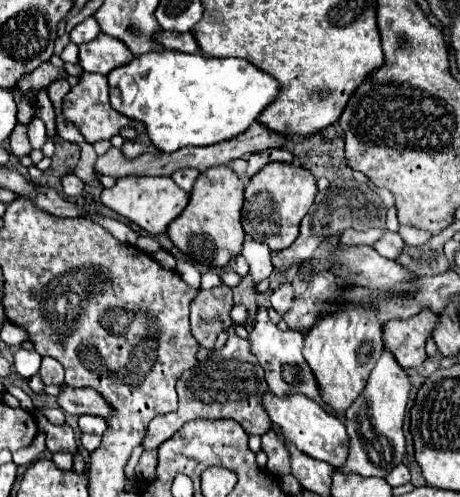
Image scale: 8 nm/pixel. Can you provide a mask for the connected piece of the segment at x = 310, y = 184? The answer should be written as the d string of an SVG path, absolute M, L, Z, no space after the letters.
M269 163L259 173L255 173L245 187L243 203L243 229L245 233L261 243L267 243L271 251L281 251L289 247L299 233L299 223L313 205L317 193L315 177L293 163Z

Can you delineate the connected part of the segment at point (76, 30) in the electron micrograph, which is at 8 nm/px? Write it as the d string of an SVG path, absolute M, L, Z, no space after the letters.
M87 17L83 23L79 23L71 29L71 41L75 45L81 45L81 43L87 43L87 41L95 39L99 33L101 33L101 29L99 29L97 21L93 17Z

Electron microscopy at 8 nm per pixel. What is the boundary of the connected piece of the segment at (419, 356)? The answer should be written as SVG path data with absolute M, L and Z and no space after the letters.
M421 311L409 319L393 319L385 323L385 347L397 355L397 363L405 369L421 365L425 355L425 343L433 335L439 317L429 311Z

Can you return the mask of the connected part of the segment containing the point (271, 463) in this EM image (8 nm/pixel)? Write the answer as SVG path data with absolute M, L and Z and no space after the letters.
M267 431L263 435L263 447L261 447L267 455L267 469L277 476L285 476L291 474L290 455L287 453L287 447L277 439L275 431Z

